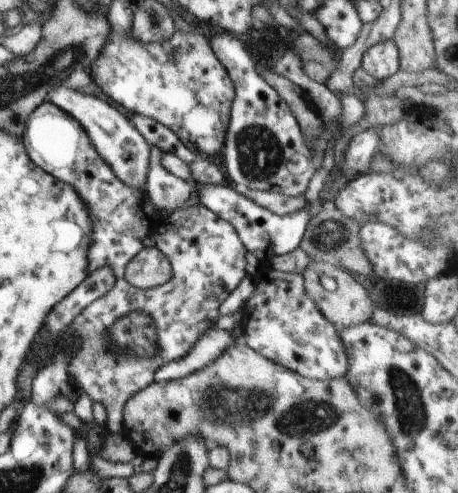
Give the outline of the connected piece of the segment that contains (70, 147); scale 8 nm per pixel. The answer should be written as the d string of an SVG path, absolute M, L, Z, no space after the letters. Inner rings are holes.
M52 101L42 103L29 115L21 140L31 161L41 170L59 179L60 182L70 183L70 187L74 187L81 197L83 205L89 209L89 214L93 219L93 240L87 255L89 275L101 267L110 266L116 276L114 287L106 295L83 309L82 313L76 316L67 333L57 340L50 350L47 350L45 365L53 362L53 357L58 352L66 352L71 359L67 369L71 381L81 392L86 392L94 402L101 403L106 408L106 430L121 434L125 403L135 393L149 386L162 366L183 358L202 335L216 327L217 319L221 316L220 304L238 287L242 279L248 277L245 258L247 249L238 237L234 226L206 206L197 204L191 208L177 209L173 212L159 210L152 205L145 189L136 190L124 185L96 151L78 120ZM150 246L158 248L170 260L173 276L168 283L158 288L145 290L133 286L125 278L125 269L137 253ZM137 311L148 312L157 323L158 351L151 358L122 354L109 343L109 327L119 317Z

